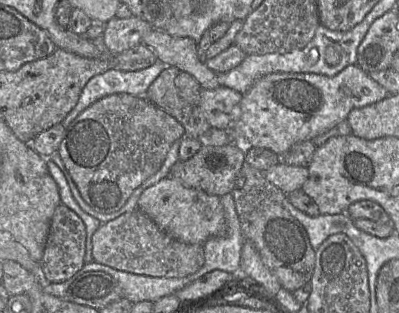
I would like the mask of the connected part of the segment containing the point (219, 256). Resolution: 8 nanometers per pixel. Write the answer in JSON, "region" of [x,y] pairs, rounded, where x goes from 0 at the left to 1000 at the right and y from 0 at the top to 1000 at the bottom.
{"region":[[[569,617],[551,629],[551,642],[561,668],[566,751],[526,760],[511,776],[514,840],[506,856],[501,856],[491,872],[469,882],[466,891],[486,882],[486,891],[494,895],[536,863],[556,863],[574,872],[596,872],[602,863],[604,802],[614,764],[604,741],[604,719],[594,687],[586,633],[579,617]]]}

